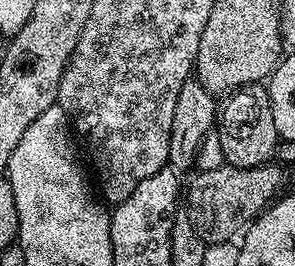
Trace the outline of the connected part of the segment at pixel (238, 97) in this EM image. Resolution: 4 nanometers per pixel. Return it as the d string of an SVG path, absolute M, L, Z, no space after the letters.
M263 83L248 84L225 95L218 108L214 131L222 142L224 163L232 164L235 168L253 168L269 163L276 155L278 137L267 87Z

